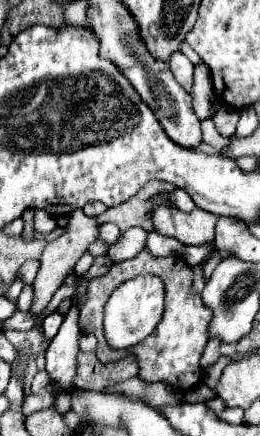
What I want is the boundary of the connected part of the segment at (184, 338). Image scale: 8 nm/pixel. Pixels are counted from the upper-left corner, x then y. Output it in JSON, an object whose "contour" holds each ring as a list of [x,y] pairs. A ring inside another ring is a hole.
{"contour":[[[142,250],[136,258],[126,262],[116,262],[110,266],[110,270],[104,276],[92,278],[88,282],[88,290],[80,302],[80,320],[78,320],[80,330],[84,334],[94,334],[98,338],[96,356],[102,362],[114,362],[118,358],[134,356],[134,360],[140,366],[138,372],[140,380],[166,382],[176,390],[192,390],[202,382],[200,358],[208,342],[208,320],[212,320],[212,312],[204,308],[200,296],[190,292],[190,282],[192,282],[192,272],[180,256],[160,258],[150,254],[150,250]],[[138,274],[156,274],[164,282],[164,290],[166,290],[164,316],[156,326],[156,332],[146,336],[140,344],[134,344],[132,348],[124,348],[124,350],[108,348],[108,344],[104,344],[104,304],[108,302],[108,296],[110,292],[116,290],[116,286],[124,284],[124,280],[136,278]]]}

